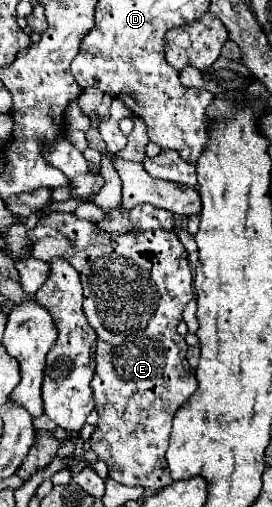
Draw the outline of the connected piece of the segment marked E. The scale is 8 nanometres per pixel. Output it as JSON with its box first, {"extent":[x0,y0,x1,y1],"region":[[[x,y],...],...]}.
{"extent":[28,213,198,491],"region":[[[46,213],[40,217],[40,223],[28,231],[30,239],[34,241],[32,247],[32,257],[42,259],[42,261],[52,261],[52,259],[66,259],[80,275],[80,281],[84,285],[84,313],[92,325],[92,329],[98,333],[98,349],[96,349],[96,371],[94,371],[94,379],[92,379],[92,389],[94,389],[94,401],[96,401],[96,409],[98,409],[98,425],[96,431],[92,433],[92,451],[96,451],[96,455],[108,465],[108,473],[114,481],[124,483],[124,485],[140,485],[144,489],[150,491],[158,491],[164,489],[172,483],[172,477],[168,475],[168,467],[166,467],[166,449],[168,449],[168,439],[170,439],[170,423],[174,413],[180,409],[180,405],[186,403],[186,399],[196,391],[198,381],[194,377],[188,375],[188,371],[184,369],[184,361],[186,361],[186,351],[188,345],[184,341],[184,337],[180,337],[176,333],[178,323],[182,321],[182,311],[186,307],[186,303],[190,303],[194,299],[194,287],[192,287],[192,269],[188,265],[188,253],[184,249],[184,245],[178,241],[174,231],[140,231],[140,233],[124,233],[124,235],[108,235],[108,231],[100,231],[100,227],[96,227],[94,221],[86,221],[86,219],[78,219],[74,213]]]}

